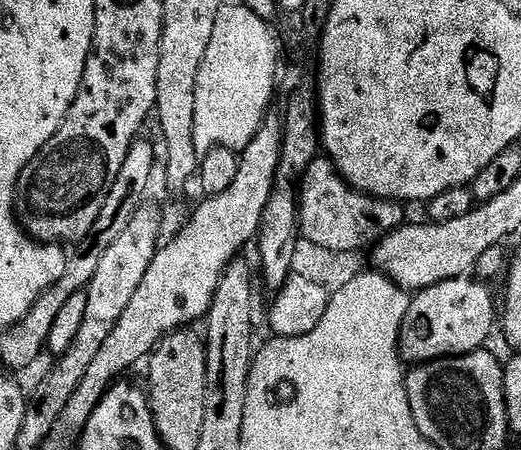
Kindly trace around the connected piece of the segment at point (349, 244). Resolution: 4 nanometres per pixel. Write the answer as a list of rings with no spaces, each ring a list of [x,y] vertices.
[[[319,157],[308,165],[298,188],[298,230],[301,238],[335,256],[349,251],[365,252],[388,233],[403,226],[401,202],[379,199],[351,187],[329,158]]]

